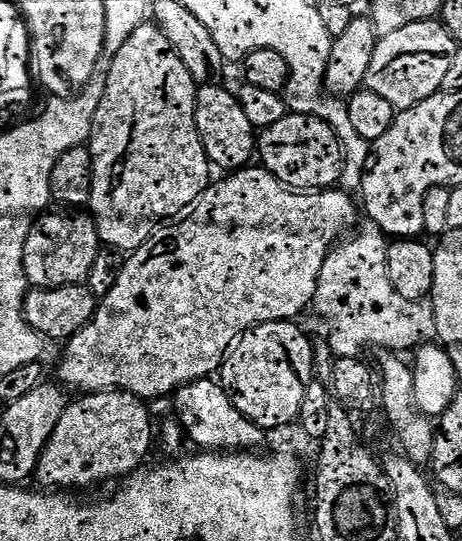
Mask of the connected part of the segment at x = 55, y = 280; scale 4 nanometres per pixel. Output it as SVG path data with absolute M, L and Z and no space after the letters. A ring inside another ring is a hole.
M82 212L50 213L43 213L35 221L24 244L26 281L31 287L40 290L81 286L92 272L92 264L96 264L96 256L100 249L98 229L94 227L93 217Z

